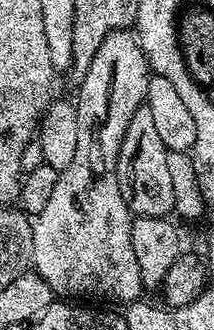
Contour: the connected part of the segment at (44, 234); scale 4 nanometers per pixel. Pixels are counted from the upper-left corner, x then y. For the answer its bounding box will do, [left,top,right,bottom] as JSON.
[33,29,152,304]

